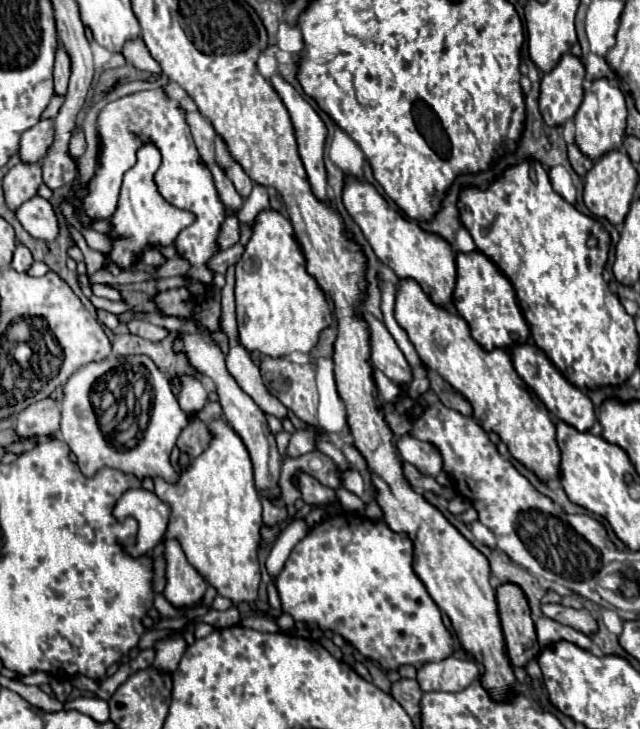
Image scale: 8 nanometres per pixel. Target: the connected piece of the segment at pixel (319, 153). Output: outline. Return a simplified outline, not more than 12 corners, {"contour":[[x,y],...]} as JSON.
{"contour":[[282,77],[270,79],[294,123],[298,151],[318,199],[326,201],[326,125]]}

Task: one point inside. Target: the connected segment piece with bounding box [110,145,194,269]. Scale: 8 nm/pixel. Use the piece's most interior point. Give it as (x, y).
(142, 218)

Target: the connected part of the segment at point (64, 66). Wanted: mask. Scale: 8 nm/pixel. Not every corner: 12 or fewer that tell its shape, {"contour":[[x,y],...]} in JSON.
{"contour":[[58,39],[54,91],[64,95],[70,79],[70,55]]}

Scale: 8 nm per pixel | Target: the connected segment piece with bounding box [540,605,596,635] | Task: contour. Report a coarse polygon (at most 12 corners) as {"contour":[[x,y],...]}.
{"contour":[[540,605],[542,613],[586,635],[596,631],[588,609]]}

